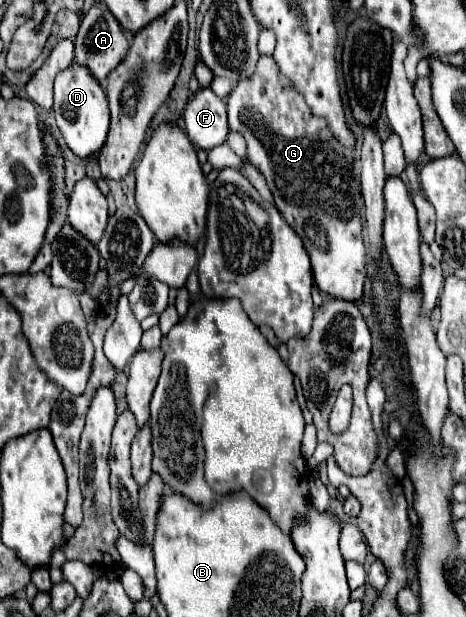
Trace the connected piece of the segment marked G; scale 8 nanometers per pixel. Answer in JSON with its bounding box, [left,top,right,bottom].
[227,55,369,301]

